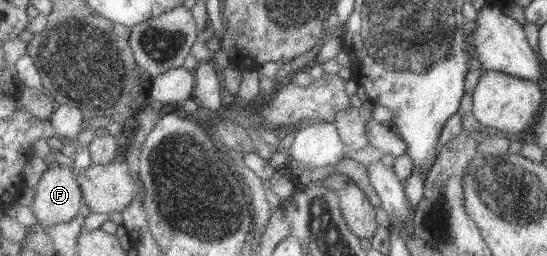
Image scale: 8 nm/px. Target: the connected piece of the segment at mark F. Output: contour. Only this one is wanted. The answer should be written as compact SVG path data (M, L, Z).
M59 165L46 170L36 186L33 203L31 208L44 229L74 219L85 204L75 168Z

